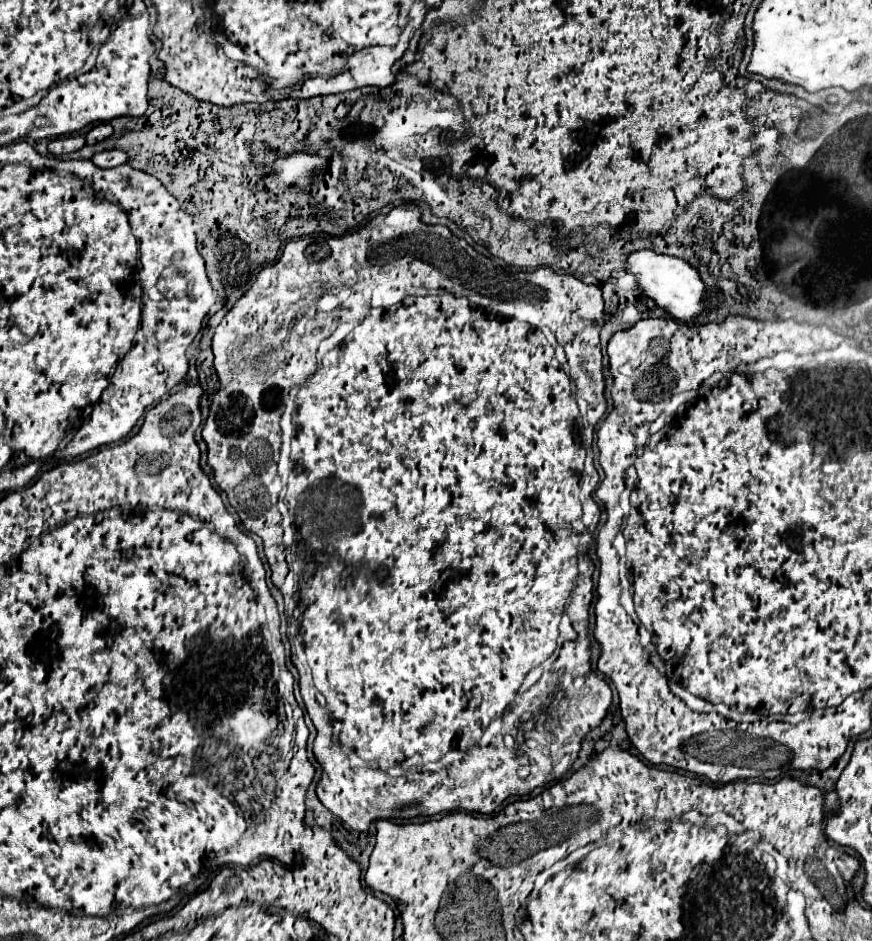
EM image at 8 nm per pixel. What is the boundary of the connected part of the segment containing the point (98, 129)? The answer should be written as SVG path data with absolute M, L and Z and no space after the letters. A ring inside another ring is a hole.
M99 123L99 125L95 125L95 127L85 135L87 145L95 145L95 143L99 143L99 141L107 139L111 133L113 133L111 123Z

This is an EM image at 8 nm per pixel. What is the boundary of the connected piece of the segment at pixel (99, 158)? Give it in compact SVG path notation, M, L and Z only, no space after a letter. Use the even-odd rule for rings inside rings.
M101 151L101 153L95 153L91 157L91 161L101 169L111 169L111 167L117 167L117 165L125 163L127 155L123 151Z

